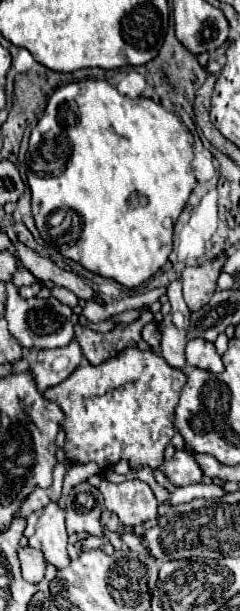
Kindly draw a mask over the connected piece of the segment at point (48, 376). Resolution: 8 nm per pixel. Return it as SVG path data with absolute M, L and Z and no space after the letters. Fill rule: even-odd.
M72 341L68 347L38 351L38 363L32 367L38 389L46 391L62 383L80 365L80 345Z

